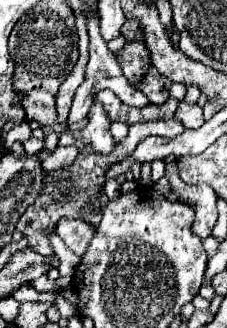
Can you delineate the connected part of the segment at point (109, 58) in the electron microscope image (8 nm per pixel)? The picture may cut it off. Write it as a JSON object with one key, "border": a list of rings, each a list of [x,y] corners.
{"border":[[[88,16],[88,34],[90,34],[90,60],[88,60],[88,66],[86,66],[86,76],[84,76],[84,82],[80,84],[80,88],[76,90],[76,96],[74,96],[74,104],[72,104],[72,110],[70,110],[70,116],[68,116],[68,122],[80,122],[82,118],[86,118],[90,106],[92,106],[92,96],[96,92],[100,92],[102,88],[110,88],[112,92],[116,92],[116,96],[120,96],[120,100],[124,104],[130,104],[130,106],[144,106],[148,104],[148,98],[140,92],[140,90],[132,90],[128,78],[124,76],[122,68],[120,68],[120,62],[116,60],[116,54],[108,50],[107,43],[104,42],[104,38],[100,36],[100,26],[98,26],[98,18],[90,18]]]}

